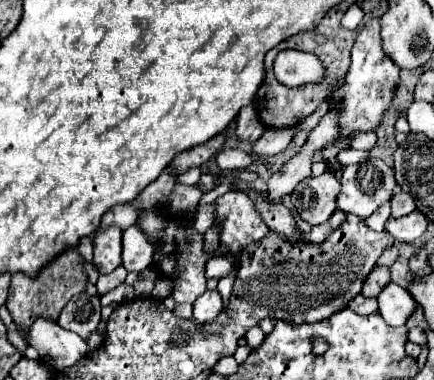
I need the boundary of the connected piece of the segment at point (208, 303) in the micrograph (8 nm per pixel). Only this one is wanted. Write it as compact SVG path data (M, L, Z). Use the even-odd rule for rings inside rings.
M218 289L202 293L202 297L198 297L198 301L194 301L194 317L198 323L208 323L212 321L218 313L222 311L222 297L218 293Z

